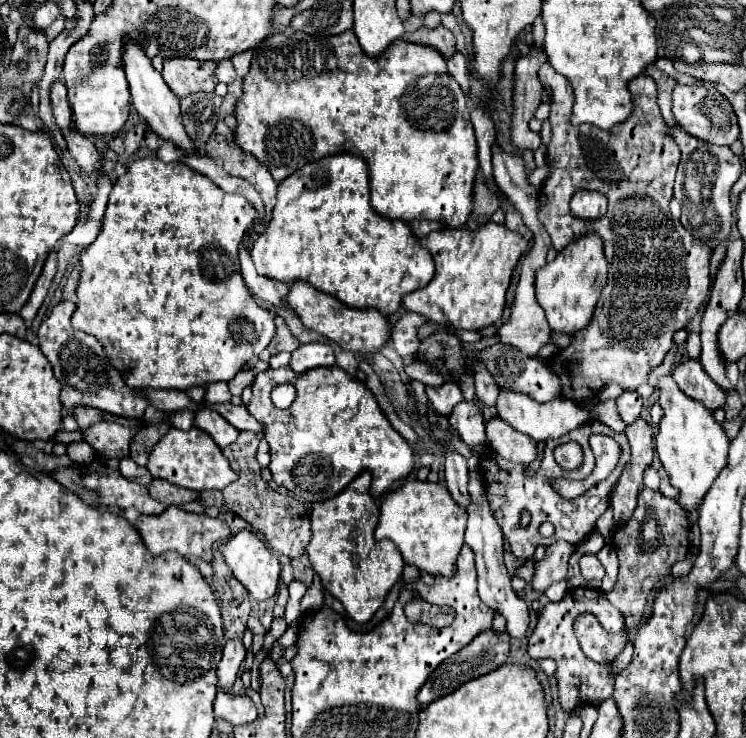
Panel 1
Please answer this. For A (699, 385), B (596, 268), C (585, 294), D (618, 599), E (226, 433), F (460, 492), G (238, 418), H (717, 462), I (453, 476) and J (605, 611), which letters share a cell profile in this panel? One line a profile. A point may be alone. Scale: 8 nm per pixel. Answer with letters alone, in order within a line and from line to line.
A
B C
D
E
F I
G
H
J

